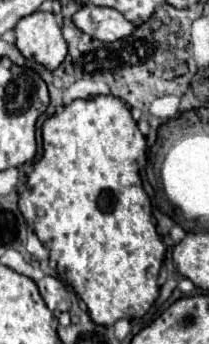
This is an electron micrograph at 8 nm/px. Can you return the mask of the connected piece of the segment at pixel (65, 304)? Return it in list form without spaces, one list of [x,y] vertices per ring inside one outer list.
[[[45,276],[45,278],[37,280],[37,288],[39,288],[45,304],[47,304],[51,310],[65,312],[65,310],[71,308],[69,292],[67,292],[67,288],[63,286],[61,280],[57,280],[57,278],[53,278],[53,276]]]

